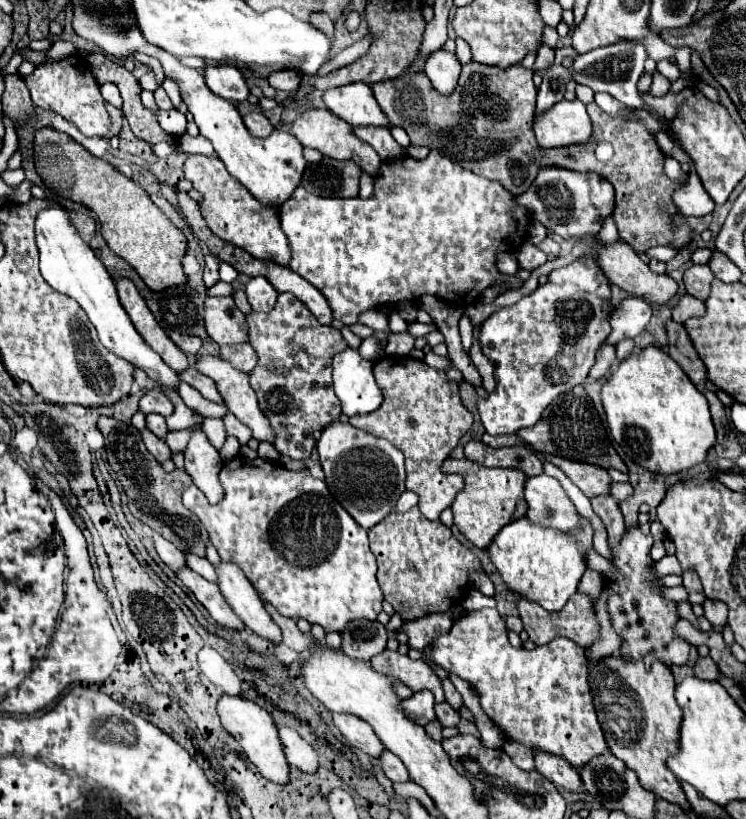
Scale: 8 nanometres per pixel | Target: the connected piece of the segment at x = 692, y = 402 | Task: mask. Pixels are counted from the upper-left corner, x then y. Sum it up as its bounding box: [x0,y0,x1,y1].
[600,345,716,473]

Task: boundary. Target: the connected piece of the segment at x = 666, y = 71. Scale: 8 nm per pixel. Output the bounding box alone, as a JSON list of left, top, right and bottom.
[658,59,680,81]

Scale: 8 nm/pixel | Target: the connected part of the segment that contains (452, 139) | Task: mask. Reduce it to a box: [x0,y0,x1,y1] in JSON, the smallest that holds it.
[372,61,554,195]

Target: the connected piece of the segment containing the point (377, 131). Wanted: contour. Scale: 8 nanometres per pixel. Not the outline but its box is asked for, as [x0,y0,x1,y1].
[354,127,406,161]

